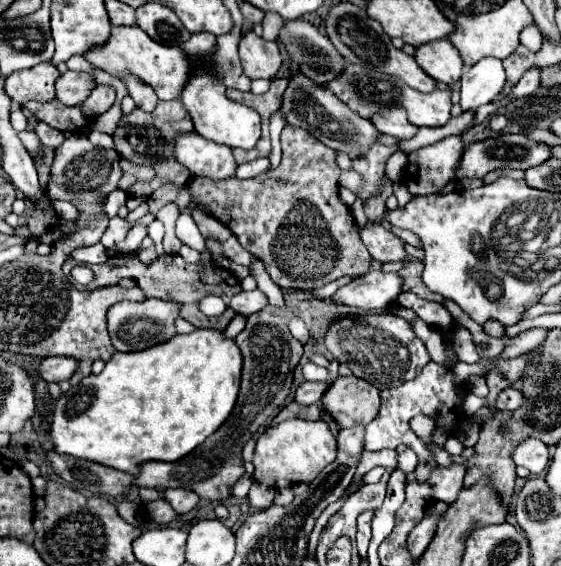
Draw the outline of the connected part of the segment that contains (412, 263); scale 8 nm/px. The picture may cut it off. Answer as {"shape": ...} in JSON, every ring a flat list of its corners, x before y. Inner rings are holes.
{"shape":[[406,259,404,261,404,267,398,271,398,275,400,275,400,279,402,279,402,289,404,291,412,291,412,293,416,293,418,297,424,297,424,299,428,299,428,301,438,301,438,303,444,303,444,299,440,297,440,295,436,295,436,293,432,293,432,291,428,291,426,287,424,287,424,283,422,283,422,269,424,269,424,265,422,265,422,261,416,261,416,259]]}

